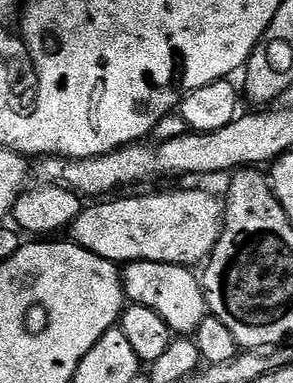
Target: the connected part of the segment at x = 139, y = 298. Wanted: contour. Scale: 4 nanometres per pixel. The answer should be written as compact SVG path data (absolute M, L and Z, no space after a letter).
M144 261L125 264L122 282L131 304L160 313L175 336L190 337L208 318L206 292L202 290L201 278L197 274L193 275L194 273L191 268L182 267L178 263Z

